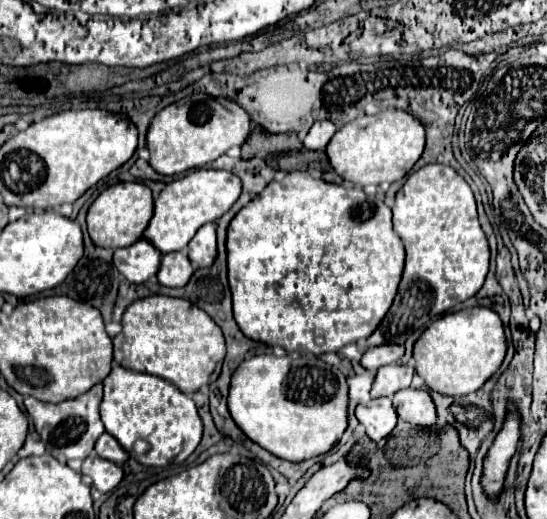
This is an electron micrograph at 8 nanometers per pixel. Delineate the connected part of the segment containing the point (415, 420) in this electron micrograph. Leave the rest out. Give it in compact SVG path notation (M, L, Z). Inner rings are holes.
M402 389L394 395L394 407L398 417L412 425L434 425L436 423L436 407L426 389Z

